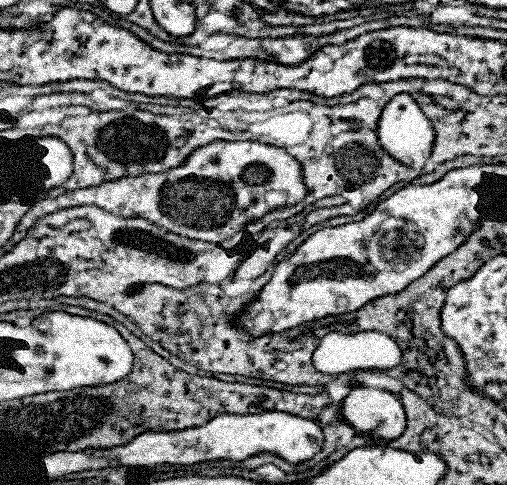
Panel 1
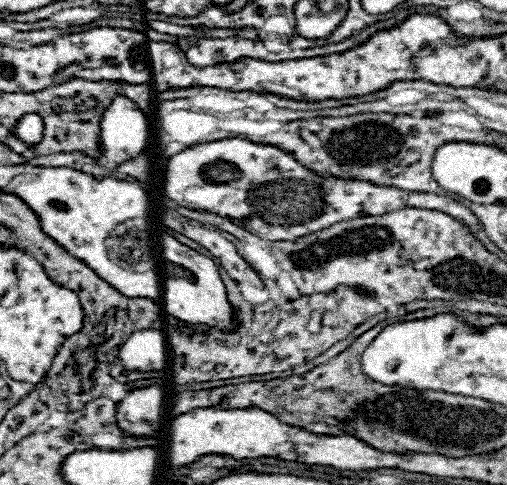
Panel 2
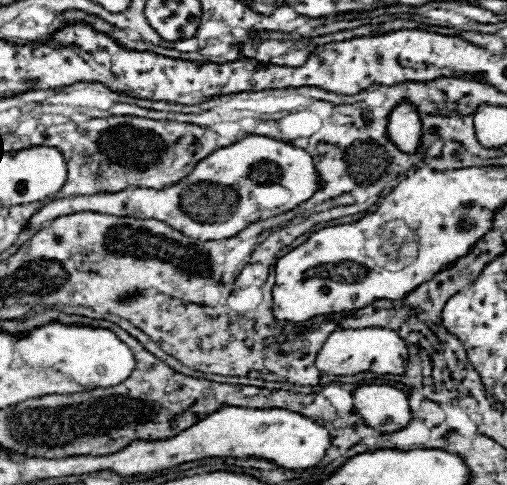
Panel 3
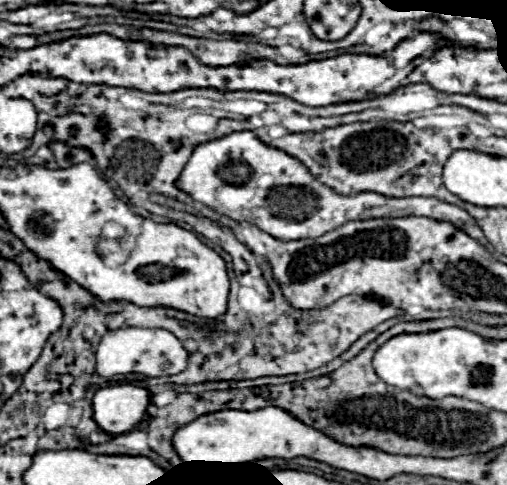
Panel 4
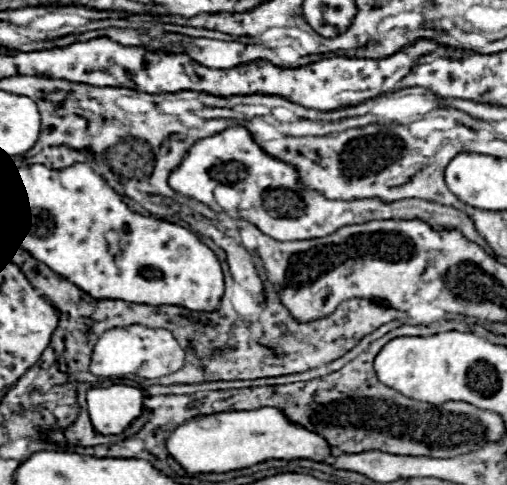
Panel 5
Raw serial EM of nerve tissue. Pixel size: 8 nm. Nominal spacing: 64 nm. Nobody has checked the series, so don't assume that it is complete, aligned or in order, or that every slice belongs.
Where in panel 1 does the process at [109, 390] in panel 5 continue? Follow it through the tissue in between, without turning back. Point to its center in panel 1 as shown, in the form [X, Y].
[378, 413]

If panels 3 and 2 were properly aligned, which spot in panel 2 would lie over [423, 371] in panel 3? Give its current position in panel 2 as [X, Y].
[99, 372]

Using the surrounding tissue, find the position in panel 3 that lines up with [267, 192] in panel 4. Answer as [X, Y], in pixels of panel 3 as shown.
[239, 192]

